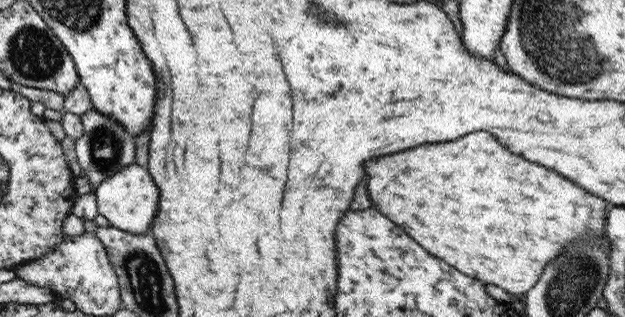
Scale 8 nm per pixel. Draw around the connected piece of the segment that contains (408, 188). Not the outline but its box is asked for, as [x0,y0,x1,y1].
[364,131,606,294]

